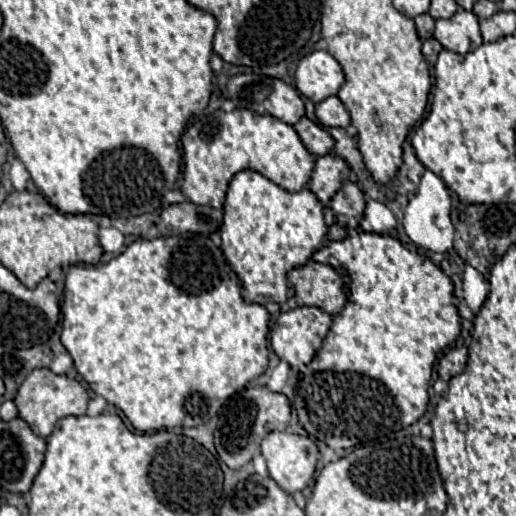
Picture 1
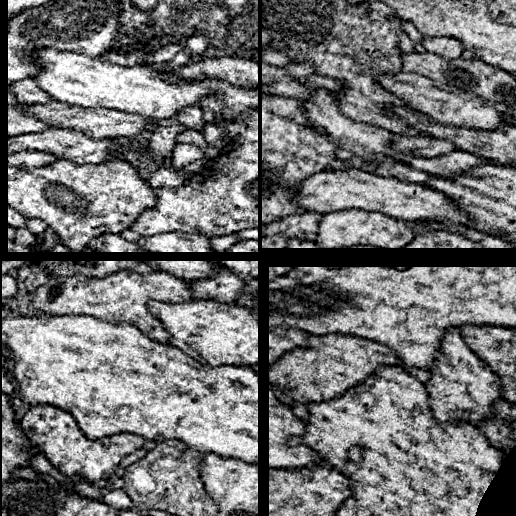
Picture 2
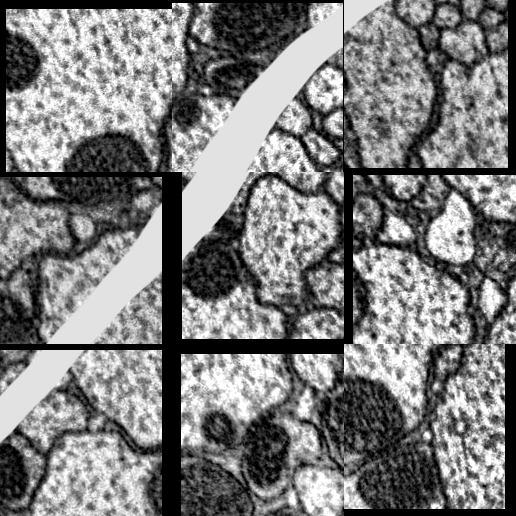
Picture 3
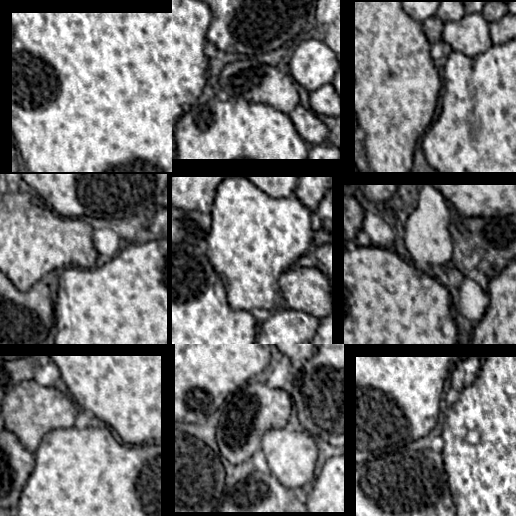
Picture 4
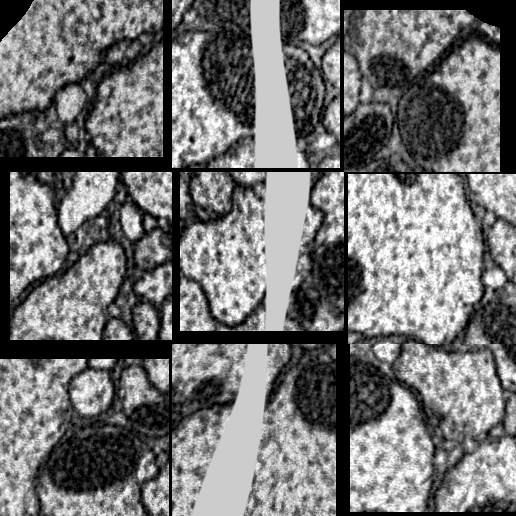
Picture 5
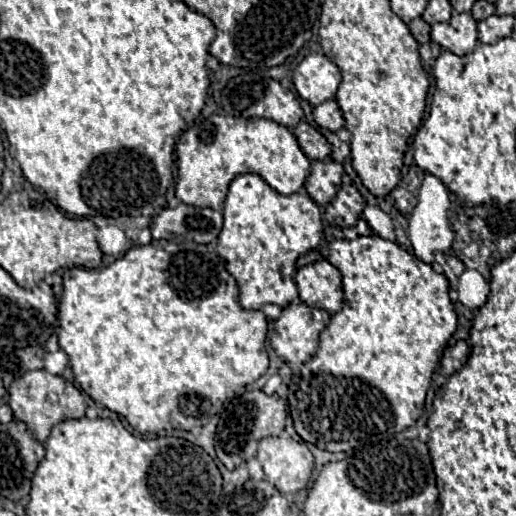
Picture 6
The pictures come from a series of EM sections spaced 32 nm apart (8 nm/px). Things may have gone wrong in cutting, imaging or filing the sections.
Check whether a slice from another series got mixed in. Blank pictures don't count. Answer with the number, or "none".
2

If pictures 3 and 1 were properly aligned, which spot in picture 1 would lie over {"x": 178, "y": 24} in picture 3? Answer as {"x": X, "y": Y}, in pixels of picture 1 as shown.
{"x": 201, "y": 42}

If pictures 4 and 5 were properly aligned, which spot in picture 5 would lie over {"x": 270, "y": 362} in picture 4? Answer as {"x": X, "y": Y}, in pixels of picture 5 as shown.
{"x": 322, "y": 158}

